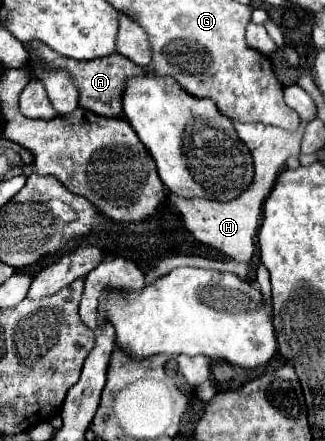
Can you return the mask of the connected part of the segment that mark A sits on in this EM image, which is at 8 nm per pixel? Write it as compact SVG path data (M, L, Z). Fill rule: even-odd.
M33 41L31 53L35 53L41 61L45 61L51 67L69 69L71 71L71 77L77 83L79 93L81 93L79 105L85 107L85 109L89 109L89 111L93 111L93 113L97 113L97 115L101 115L101 117L123 117L121 99L123 99L125 83L127 83L129 77L139 77L139 75L145 73L143 67L131 63L129 59L121 57L119 53L113 53L113 55L107 55L107 57L99 57L99 59L91 59L91 61L77 61L77 59L69 59L69 57L59 55L57 51L49 49L41 41Z

